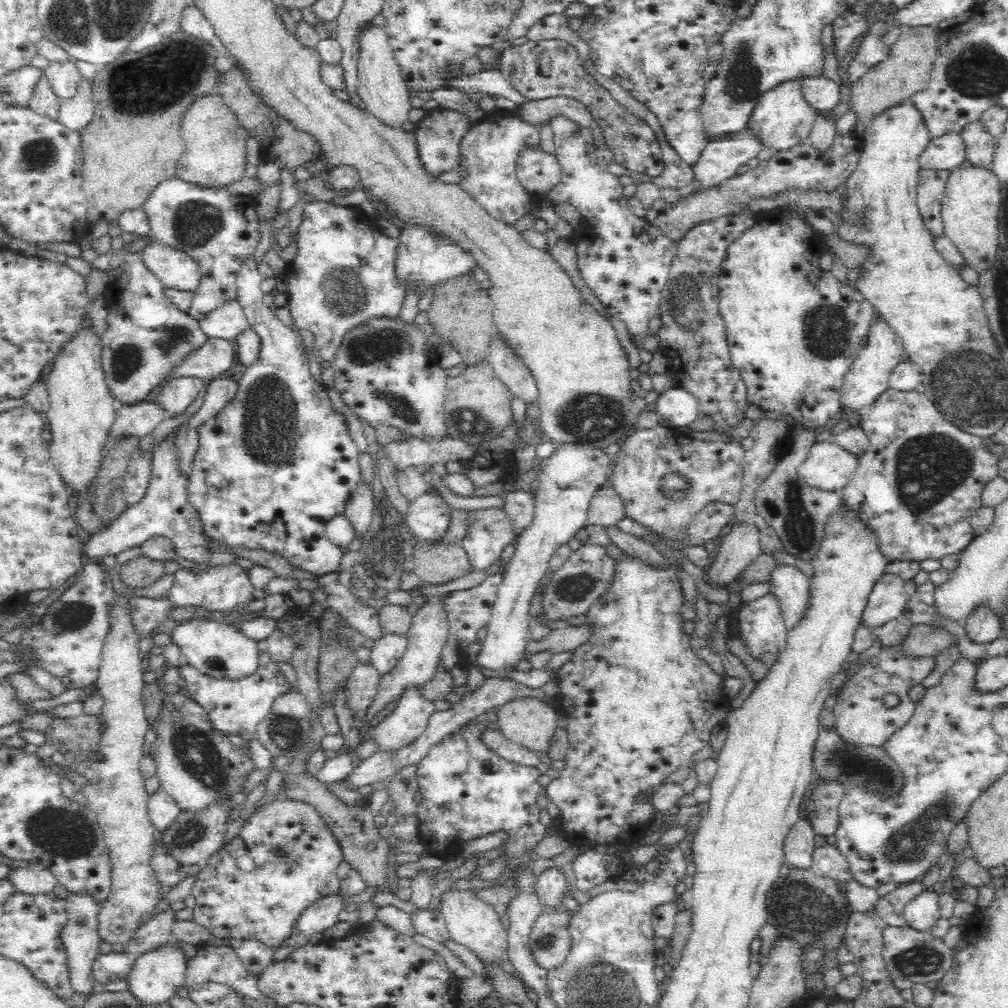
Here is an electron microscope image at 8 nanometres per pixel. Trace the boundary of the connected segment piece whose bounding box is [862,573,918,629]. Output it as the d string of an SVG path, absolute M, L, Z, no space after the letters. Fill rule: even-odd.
M885 573L869 596L862 616L864 625L873 629L901 617L908 606L907 602L915 598L916 588L918 586L911 579Z

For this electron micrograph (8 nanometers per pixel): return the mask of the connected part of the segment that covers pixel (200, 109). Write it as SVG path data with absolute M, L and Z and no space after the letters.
M213 93L198 98L194 106L184 114L181 126L181 136L186 148L178 159L176 177L206 188L224 188L245 177L249 136L219 95Z

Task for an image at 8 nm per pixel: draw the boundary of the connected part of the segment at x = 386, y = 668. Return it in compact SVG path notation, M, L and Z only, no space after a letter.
M384 633L380 638L376 638L369 662L381 675L386 674L398 664L407 648L406 635Z

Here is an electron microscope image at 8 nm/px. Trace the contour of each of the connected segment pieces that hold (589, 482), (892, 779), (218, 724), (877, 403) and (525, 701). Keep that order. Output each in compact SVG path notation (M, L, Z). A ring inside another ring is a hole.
M556 444L554 453L548 458L542 458L538 480L540 486L536 491L535 511L530 526L527 526L515 542L515 552L503 572L502 584L498 588L497 598L491 611L491 618L487 625L487 635L483 640L482 648L477 655L479 666L491 669L511 669L524 659L524 648L530 640L529 609L536 589L541 587L541 580L549 570L550 558L560 546L568 545L575 538L587 522L587 512L594 493L609 480L611 456L602 449L586 444Z
M818 728L818 738L812 748L812 770L815 781L836 781L846 790L860 787L878 799L897 797L903 789L905 776L897 762L883 746L862 746L844 740L835 729Z
M262 652L260 655L256 672L245 676L242 680L216 680L203 675L192 666L185 666L184 661L180 670L182 670L182 678L188 685L190 697L208 713L212 727L226 734L239 735L243 740L255 738L255 730L269 715L274 700L278 700L290 690L290 684L280 671L279 663L273 661L268 652Z
M888 387L872 404L866 404L866 406L862 406L858 411L860 414L858 425L866 433L869 445L866 452L859 455L857 469L854 471L850 482L841 490L840 495L845 506L849 506L849 508L861 512L863 520L867 522L867 525L878 537L880 550L884 553L884 557L886 557L888 563L902 560L921 562L926 559L940 561L948 555L954 555L966 549L976 537L971 527L970 517L973 515L974 510L983 505L981 492L986 482L997 475L996 464L998 463L998 459L984 446L979 436L964 432L962 429L954 426L949 420L946 420L945 417L938 412L936 405L921 390L904 392Z
M514 698L501 705L493 715L494 725L508 740L539 754L547 753L550 740L557 728L557 721L558 716L554 711L554 705L548 706L538 698Z

